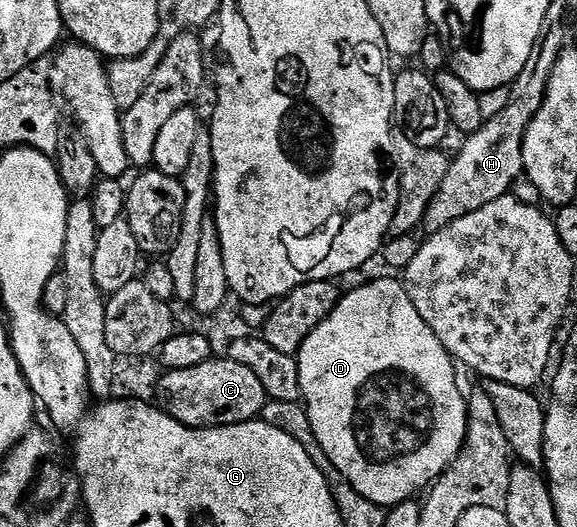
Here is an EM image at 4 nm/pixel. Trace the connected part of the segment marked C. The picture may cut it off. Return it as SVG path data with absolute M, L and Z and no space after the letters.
M214 357L195 369L165 371L157 385L156 406L184 427L226 427L251 423L265 408L267 396L259 377L228 357Z

